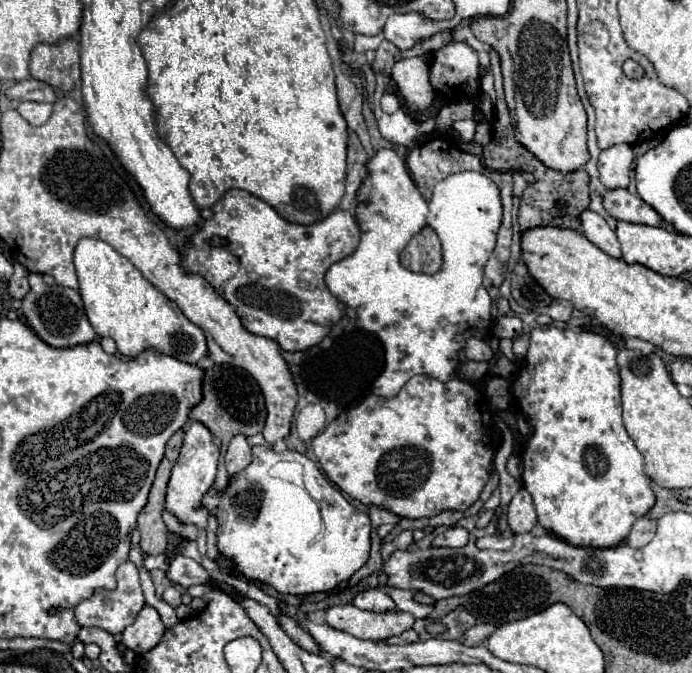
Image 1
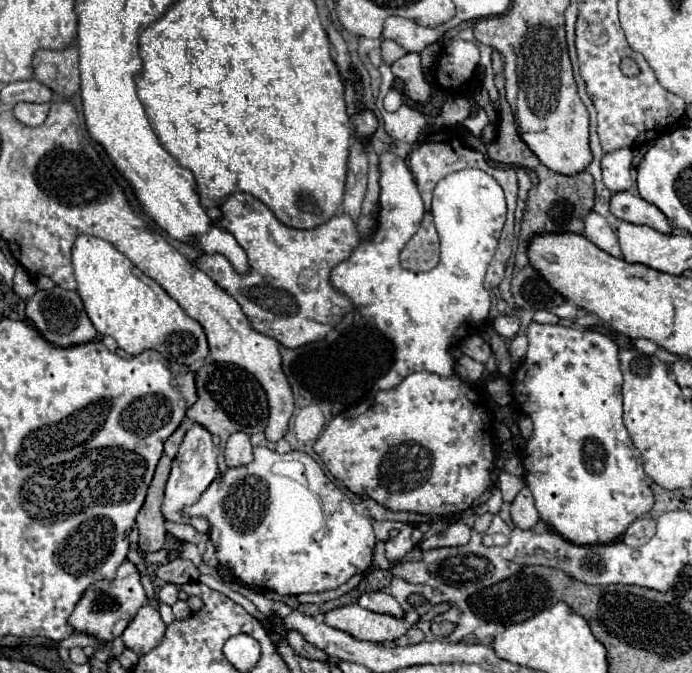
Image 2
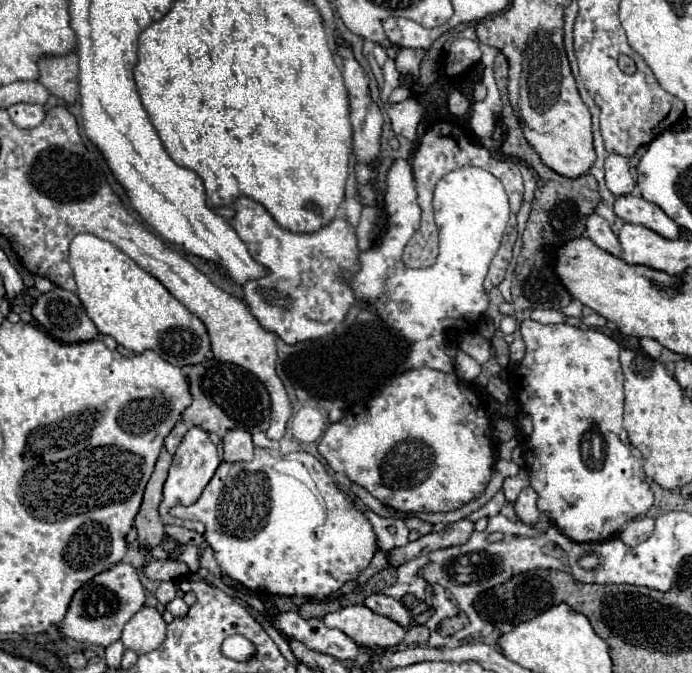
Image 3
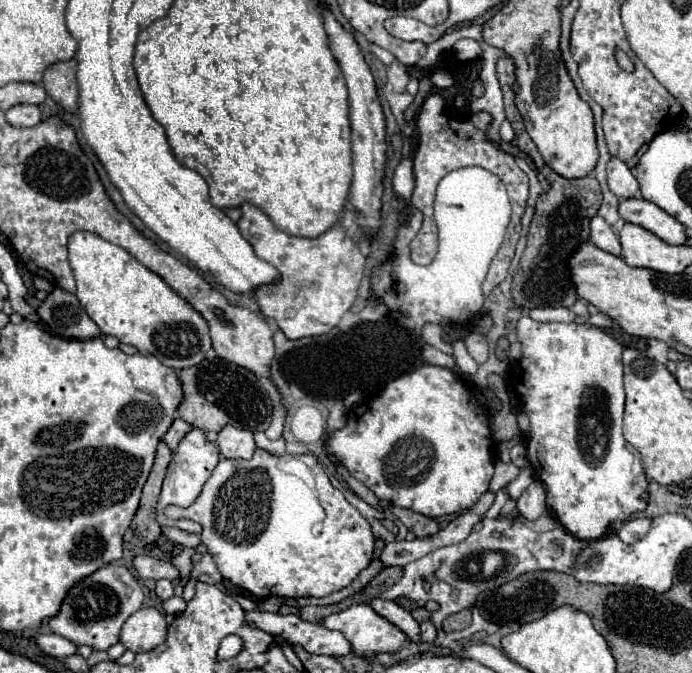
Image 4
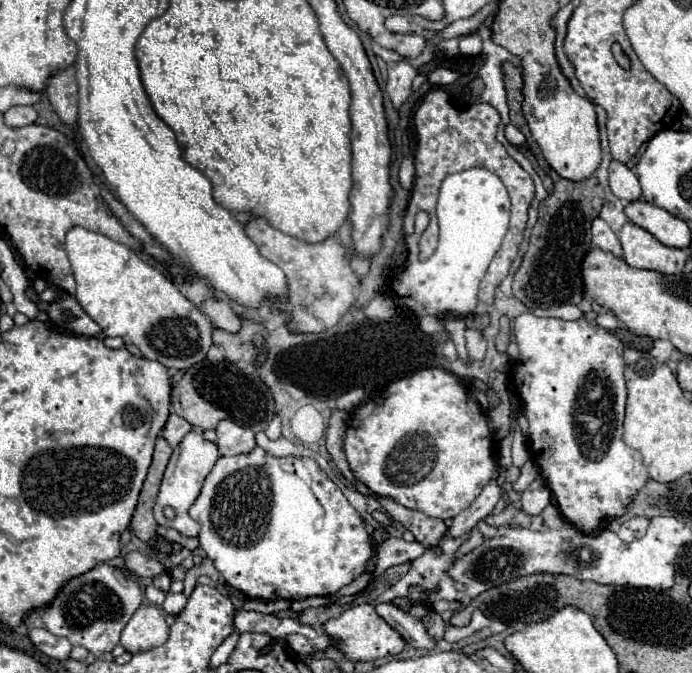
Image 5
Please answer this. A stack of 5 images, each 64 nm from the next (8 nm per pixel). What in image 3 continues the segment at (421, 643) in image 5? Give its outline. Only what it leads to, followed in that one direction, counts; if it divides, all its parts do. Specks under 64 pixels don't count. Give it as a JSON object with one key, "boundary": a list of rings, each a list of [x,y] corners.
{"boundary":[[[370,594],[366,600],[364,600],[364,606],[370,608],[372,612],[376,614],[382,614],[394,622],[398,622],[400,626],[408,628],[412,624],[412,618],[408,614],[408,610],[394,598],[386,596],[386,594]]]}

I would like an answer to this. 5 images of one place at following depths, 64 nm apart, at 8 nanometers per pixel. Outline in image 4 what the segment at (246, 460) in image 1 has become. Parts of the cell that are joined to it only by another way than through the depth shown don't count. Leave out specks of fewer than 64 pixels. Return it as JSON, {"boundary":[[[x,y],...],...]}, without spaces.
{"boundary":[[[226,426],[222,428],[222,432],[218,434],[218,446],[224,458],[244,458],[250,460],[256,444],[254,444],[254,436],[250,430],[242,430],[242,428],[234,428],[234,426]]]}

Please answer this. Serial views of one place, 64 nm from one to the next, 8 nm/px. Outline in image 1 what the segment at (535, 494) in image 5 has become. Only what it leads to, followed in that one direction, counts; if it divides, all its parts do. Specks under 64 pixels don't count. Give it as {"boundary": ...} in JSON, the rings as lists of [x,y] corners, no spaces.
{"boundary":[[[518,490],[508,506],[508,526],[514,534],[530,532],[536,524],[536,510],[532,496],[526,490]]]}

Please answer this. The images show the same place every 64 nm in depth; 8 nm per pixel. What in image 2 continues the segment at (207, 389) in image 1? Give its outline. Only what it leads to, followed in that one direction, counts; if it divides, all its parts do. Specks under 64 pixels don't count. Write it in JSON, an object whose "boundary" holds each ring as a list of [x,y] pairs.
{"boundary":[[[206,364],[196,372],[196,386],[198,386],[198,402],[188,408],[186,416],[192,422],[202,424],[210,434],[220,436],[222,442],[228,440],[234,432],[256,434],[264,432],[268,422],[268,404],[266,394],[260,382],[246,370],[234,364]]]}

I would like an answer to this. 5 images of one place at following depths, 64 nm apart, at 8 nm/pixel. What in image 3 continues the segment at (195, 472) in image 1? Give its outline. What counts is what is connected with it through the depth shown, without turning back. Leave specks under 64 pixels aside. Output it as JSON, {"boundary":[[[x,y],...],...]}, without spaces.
{"boundary":[[[190,426],[190,430],[186,432],[184,440],[180,442],[180,446],[174,454],[174,460],[172,460],[172,466],[170,466],[170,472],[168,472],[168,480],[164,484],[164,498],[162,498],[162,504],[160,504],[160,518],[162,518],[164,524],[178,524],[178,526],[184,526],[184,528],[190,528],[190,530],[196,530],[196,532],[204,534],[204,524],[174,518],[174,516],[170,516],[170,508],[174,508],[178,504],[184,504],[184,506],[194,504],[200,498],[206,484],[212,480],[218,464],[220,464],[218,448],[210,442],[208,432],[204,432],[202,428]]]}

